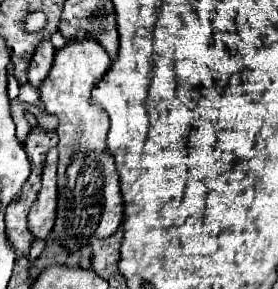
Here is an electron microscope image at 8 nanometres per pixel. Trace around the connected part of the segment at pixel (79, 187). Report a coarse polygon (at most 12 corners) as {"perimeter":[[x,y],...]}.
{"perimeter":[[55,50],[39,86],[59,118],[53,236],[69,250],[123,220],[109,116],[91,90],[111,58]]}

